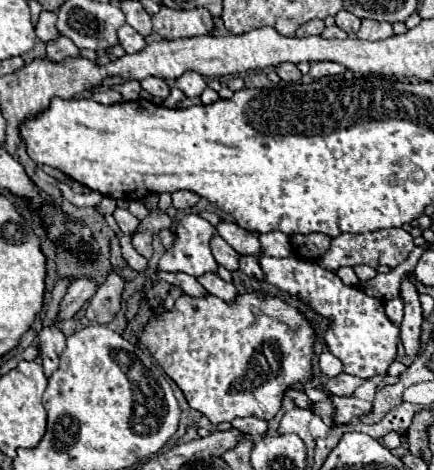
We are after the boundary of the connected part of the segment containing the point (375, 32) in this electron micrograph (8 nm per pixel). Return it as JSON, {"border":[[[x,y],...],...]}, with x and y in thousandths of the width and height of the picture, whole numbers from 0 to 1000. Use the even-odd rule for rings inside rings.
{"border":[[[834,40],[834,57],[820,70],[825,83],[843,83],[843,87],[876,87],[876,83],[894,83],[903,79],[903,53],[899,49],[876,49],[876,45],[857,45],[857,40]]]}

